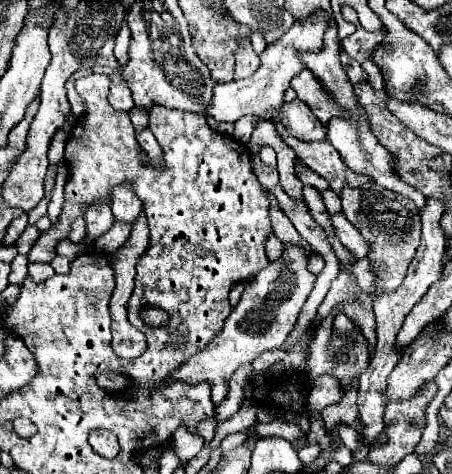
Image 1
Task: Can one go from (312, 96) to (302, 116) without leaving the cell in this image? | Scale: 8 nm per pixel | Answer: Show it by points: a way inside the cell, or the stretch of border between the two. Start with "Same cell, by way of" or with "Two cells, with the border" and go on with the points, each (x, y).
Two cells, with the border (297, 98), (306, 103), (314, 112), (314, 115), (319, 117), (320, 121), (327, 126)

